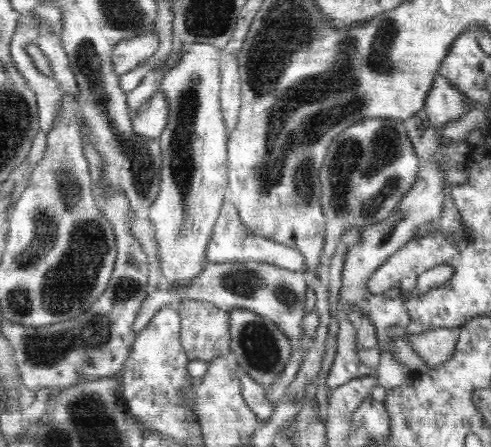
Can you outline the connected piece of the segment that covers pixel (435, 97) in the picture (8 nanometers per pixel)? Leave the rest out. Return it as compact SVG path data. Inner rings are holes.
M439 74L434 78L434 84L426 96L423 111L431 121L429 126L440 129L446 126L446 120L451 116L462 118L475 108L462 92L456 92L452 83ZM457 93L457 94L456 94Z

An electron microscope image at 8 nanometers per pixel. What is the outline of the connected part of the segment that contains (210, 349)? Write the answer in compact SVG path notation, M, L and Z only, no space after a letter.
M184 299L178 308L181 318L180 344L189 360L203 360L207 363L222 354L230 353L229 314L204 300Z

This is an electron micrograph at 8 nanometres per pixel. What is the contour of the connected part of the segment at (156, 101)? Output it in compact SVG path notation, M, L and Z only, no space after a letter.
M162 89L157 90L135 114L132 120L134 131L150 140L158 139L168 124L170 114L168 99L162 93Z

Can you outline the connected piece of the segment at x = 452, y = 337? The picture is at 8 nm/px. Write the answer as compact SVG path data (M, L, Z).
M459 327L435 328L420 334L409 335L408 341L429 368L434 369L452 358L459 334Z

